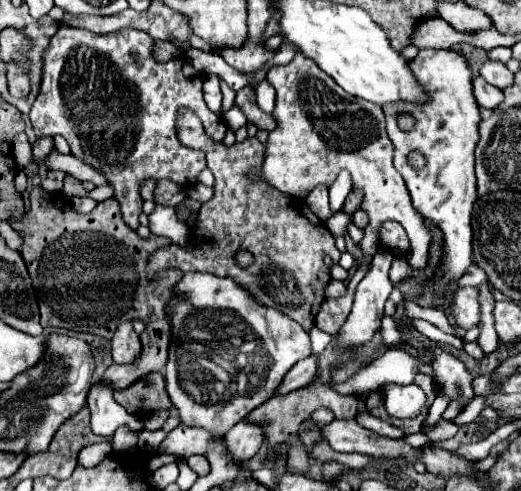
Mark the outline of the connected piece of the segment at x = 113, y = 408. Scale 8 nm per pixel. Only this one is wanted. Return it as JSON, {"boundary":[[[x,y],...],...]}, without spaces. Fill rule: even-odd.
{"boundary":[[[99,379],[87,397],[87,405],[91,409],[91,429],[97,435],[113,435],[117,427],[127,425],[133,431],[143,429],[143,421],[139,417],[131,417],[125,407],[121,407],[113,399],[115,387],[103,379]]]}

